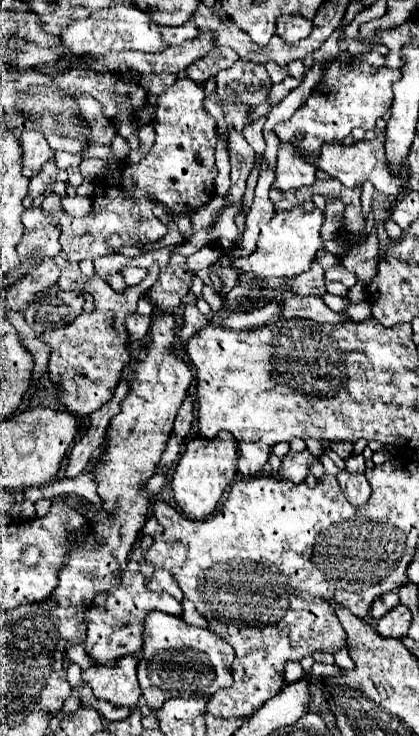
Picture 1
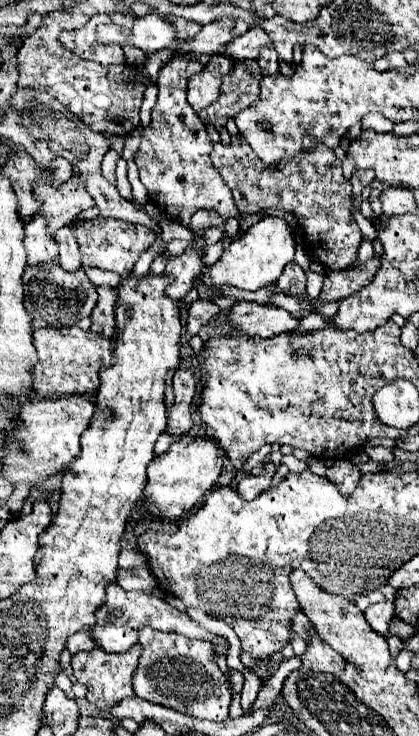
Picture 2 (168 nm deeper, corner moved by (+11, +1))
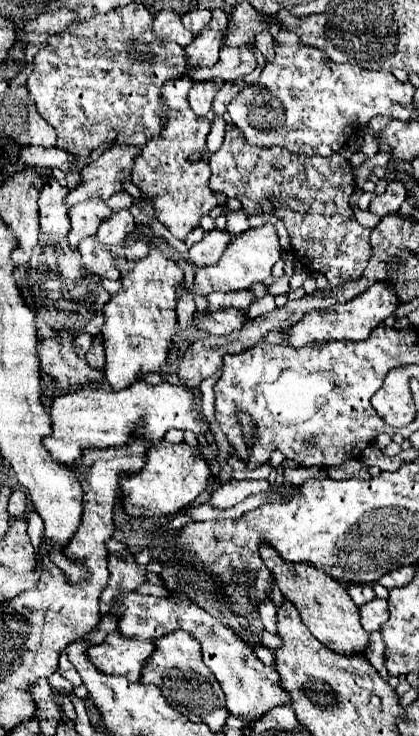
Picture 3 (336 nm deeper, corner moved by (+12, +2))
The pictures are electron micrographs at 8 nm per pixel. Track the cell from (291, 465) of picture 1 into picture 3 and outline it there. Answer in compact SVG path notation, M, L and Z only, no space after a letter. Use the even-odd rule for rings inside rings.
M232 479L232 481L220 485L212 493L210 505L216 509L228 509L228 507L238 505L246 497L256 495L256 493L264 493L264 491L270 491L270 483L266 479L260 479L260 481L234 481Z

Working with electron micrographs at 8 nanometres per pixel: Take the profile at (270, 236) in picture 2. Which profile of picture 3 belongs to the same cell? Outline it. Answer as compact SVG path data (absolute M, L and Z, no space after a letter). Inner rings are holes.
M264 223L262 227L248 229L242 235L238 235L234 241L230 241L216 265L198 269L196 277L194 277L194 285L188 291L200 293L200 295L210 295L214 291L228 293L228 291L250 289L252 283L256 283L256 281L268 281L270 269L274 267L274 263L280 257L282 257L282 247L278 241L276 227L272 223Z

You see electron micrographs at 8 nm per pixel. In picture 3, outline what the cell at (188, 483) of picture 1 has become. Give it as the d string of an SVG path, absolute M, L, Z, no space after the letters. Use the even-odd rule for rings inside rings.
M186 443L180 445L152 445L146 455L146 465L140 473L124 479L122 503L124 511L132 517L154 517L154 515L176 515L180 509L188 507L208 485L210 467L202 455L192 453Z

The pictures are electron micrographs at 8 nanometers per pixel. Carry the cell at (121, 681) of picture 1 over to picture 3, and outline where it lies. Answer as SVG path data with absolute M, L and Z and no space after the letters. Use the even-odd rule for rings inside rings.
M110 633L100 645L88 647L86 655L100 673L124 675L128 681L136 683L140 679L140 667L152 651L152 641L124 639L120 633Z

